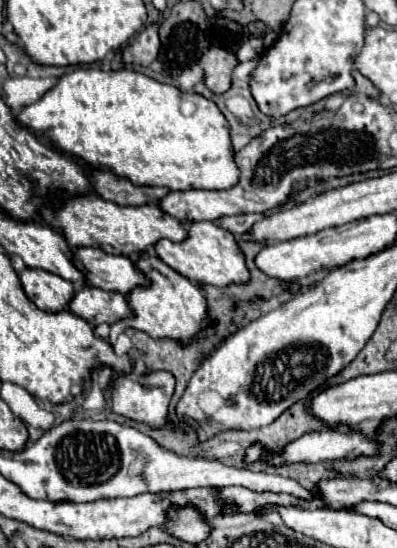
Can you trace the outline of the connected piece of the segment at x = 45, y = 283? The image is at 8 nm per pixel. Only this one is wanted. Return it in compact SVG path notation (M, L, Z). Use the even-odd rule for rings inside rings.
M23 269L19 271L19 281L25 295L43 311L63 311L75 293L71 281L43 271L43 269Z

